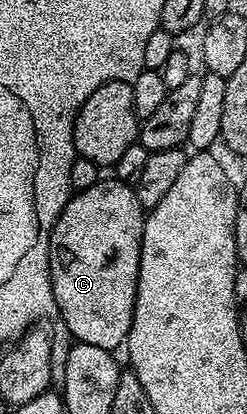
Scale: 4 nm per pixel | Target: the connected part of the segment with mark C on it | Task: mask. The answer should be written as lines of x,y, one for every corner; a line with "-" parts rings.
101,178
98,179
95,186
91,186
82,192
73,192
65,204
65,209
59,214
49,239
49,277
51,278
51,286
55,294
59,320
65,323
65,328
74,336
74,341
106,350
114,350
113,348
119,347
120,344
122,347
128,341
135,302
137,301
137,279
139,278
139,266
141,265
141,243
143,242
146,215
146,209
142,208
137,197
136,187
131,184
124,184
122,180
116,178
110,178
110,180

